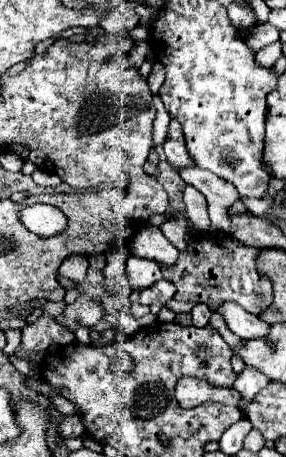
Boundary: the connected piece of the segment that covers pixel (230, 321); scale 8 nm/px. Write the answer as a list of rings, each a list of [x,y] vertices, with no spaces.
[[[222,302],[222,304],[218,304],[216,312],[224,318],[228,330],[232,334],[236,334],[238,338],[252,340],[252,338],[262,338],[262,336],[268,334],[270,324],[262,322],[258,316],[248,314],[236,302]]]

